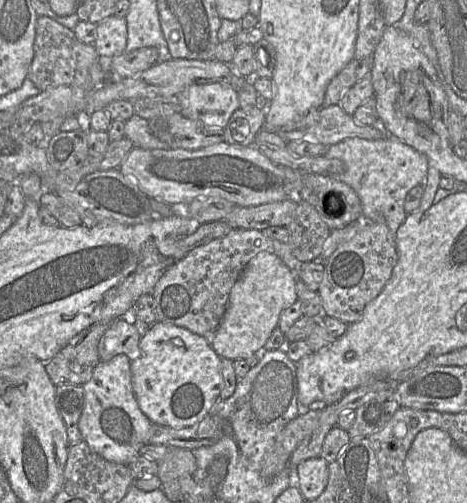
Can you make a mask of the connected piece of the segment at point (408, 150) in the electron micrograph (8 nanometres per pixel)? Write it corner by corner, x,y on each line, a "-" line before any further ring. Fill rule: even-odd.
392,135
371,140
347,138
330,145
324,156
339,159
344,163
345,172
335,178
349,185
357,193
362,204
362,218
385,224
395,240
397,230
407,216
404,209
407,194
412,188
423,186
427,177
426,156

